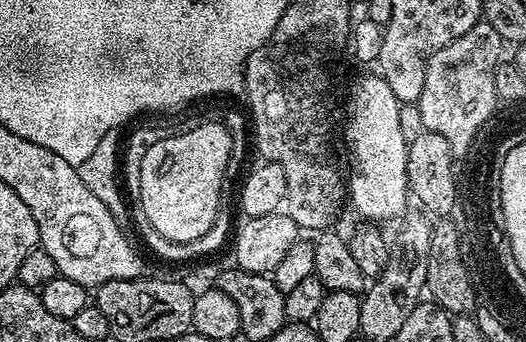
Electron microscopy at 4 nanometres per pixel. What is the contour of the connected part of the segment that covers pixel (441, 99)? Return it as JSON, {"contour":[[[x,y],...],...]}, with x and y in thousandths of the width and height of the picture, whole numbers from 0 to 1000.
{"contour":[[[914,64],[894,76],[894,88],[878,99],[878,111],[863,111],[856,135],[840,135],[840,146],[821,161],[810,193],[810,240],[802,240],[802,275],[795,295],[798,351],[806,360],[800,363],[804,383],[840,392],[840,404],[848,404],[848,415],[871,447],[886,453],[895,442],[899,430],[895,421],[913,371],[943,327],[947,284],[939,251],[939,216],[947,190],[954,184],[951,149],[960,149],[960,140],[958,111],[947,105],[947,88],[939,88],[939,76]]]}

